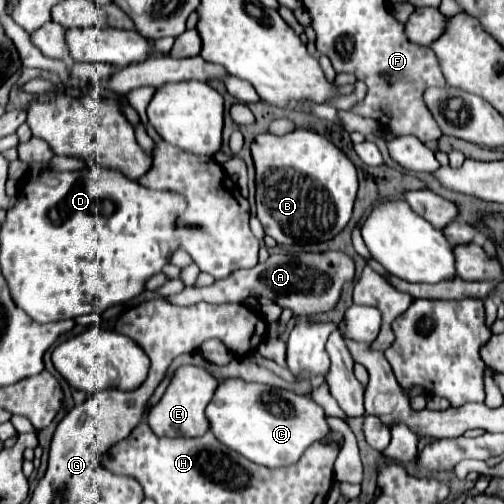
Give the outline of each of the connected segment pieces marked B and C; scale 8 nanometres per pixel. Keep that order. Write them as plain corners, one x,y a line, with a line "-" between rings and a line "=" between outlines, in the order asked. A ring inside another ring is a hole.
304,128
284,136
266,132
254,138
250,150
256,168
258,220
278,244
326,242
348,224
358,192
356,168
328,138
=
242,378
220,380
214,400
206,406
206,418
210,422
210,432
218,442
230,446
230,450
236,450
248,460
270,468
298,462
306,448
316,440
324,440
330,430
324,410
314,400
286,388
246,382

